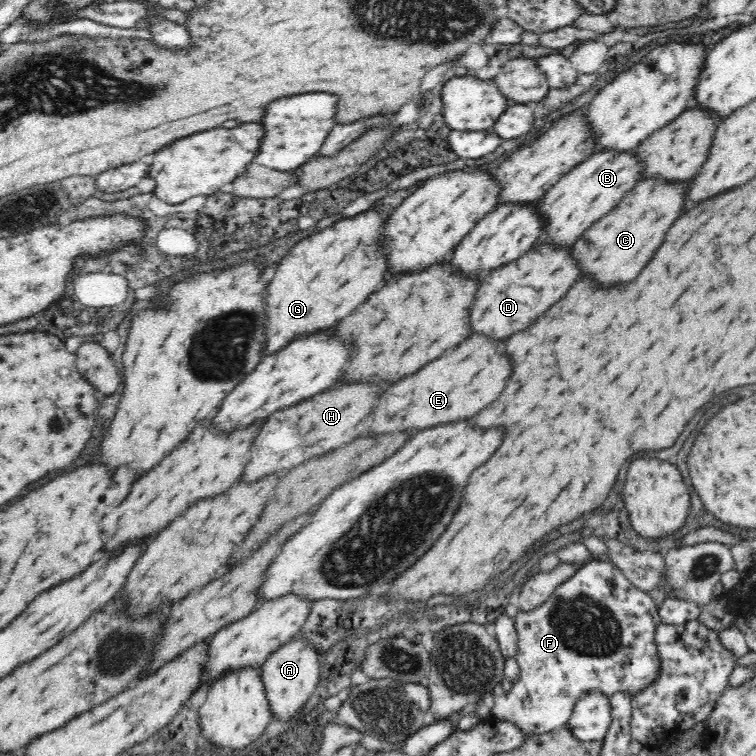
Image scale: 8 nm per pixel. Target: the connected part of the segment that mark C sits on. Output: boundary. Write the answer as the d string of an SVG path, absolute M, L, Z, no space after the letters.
M648 177L638 181L608 214L589 226L588 232L572 245L582 272L596 278L602 286L634 280L650 262L656 248L660 248L674 220L680 218L678 212L684 208L688 186L686 182L670 184L666 179Z

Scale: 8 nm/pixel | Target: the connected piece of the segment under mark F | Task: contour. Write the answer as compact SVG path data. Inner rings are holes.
M591 561L582 566L569 580L564 581L556 587L556 590L545 600L539 607L528 612L519 611L515 618L516 633L518 633L518 651L513 656L518 663L520 674L513 682L510 691L503 692L500 695L490 696L488 698L492 717L497 720L507 720L515 724L529 739L536 734L555 731L557 728L566 727L568 719L571 717L575 702L582 695L586 695L590 691L600 691L608 698L614 696L618 692L626 693L628 696L635 695L635 692L647 687L647 684L653 683L660 674L660 659L656 651L656 625L660 622L659 608L656 607L654 601L648 592L641 591L636 588L624 573L622 573L610 561Z

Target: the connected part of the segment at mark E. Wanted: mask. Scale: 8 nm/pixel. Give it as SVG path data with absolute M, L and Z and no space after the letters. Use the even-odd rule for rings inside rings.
M472 334L452 348L452 352L444 352L444 356L432 360L426 368L420 368L420 372L392 384L380 396L380 402L372 412L374 424L370 426L370 434L394 430L412 434L441 424L468 420L502 394L510 374L512 364L506 356L504 342Z

